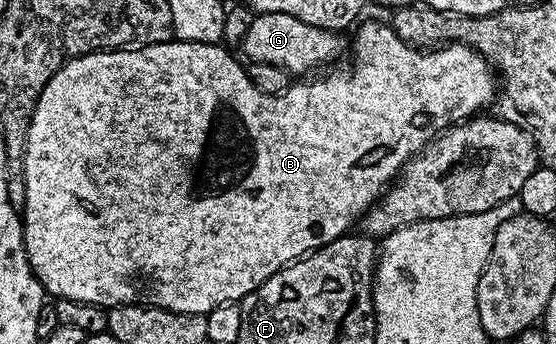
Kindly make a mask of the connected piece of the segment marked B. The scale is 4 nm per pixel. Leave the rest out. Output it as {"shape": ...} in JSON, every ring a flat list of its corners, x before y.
{"shape":[[364,20,364,21,363,21,363,22,362,22,362,24,360,24,360,25,359,25,359,26,358,26,358,28,356,28,356,29,355,29,355,30,354,30,354,33,355,33,355,32,356,32,356,33,355,33,355,42,353,42,353,43,352,43,352,45,351,45,351,42,350,42,350,45,349,45,349,57,350,57,350,53,351,53,351,66,349,66,349,67,348,67,348,69,335,69,335,68,332,68,332,69,331,69,331,70,330,70,330,71,327,71,327,72,331,72,331,71,332,71,332,73,327,73,327,74,325,74,325,75,324,75,324,77,319,77,319,76,320,76,320,75,315,75,315,76,312,76,312,77,311,77,311,78,310,78,310,79,299,79,299,80,296,80,296,81,295,81,295,82,294,82,294,83,293,83,293,84,291,84,291,86,289,86,289,88,287,88,287,90,286,90,286,91,284,91,284,92,283,92,283,93,278,93,278,94,277,94,277,95,265,95,265,91,257,91,257,87,253,87,253,83,252,83,252,82,251,82,251,80,250,80,250,79,249,79,249,75,248,75,248,74,247,74,247,70,246,70,246,68,244,68,244,66,243,66,243,65,242,65,242,64,241,64,241,65,240,65,240,66,239,66,239,61,240,61,240,58,239,58,239,57,238,57,238,56,236,56,236,57,237,57,237,58,235,58,235,57,234,57,234,55,233,55,233,54,231,54,231,53,234,53,234,52,232,52,232,50,231,50,231,49,230,49,230,48,227,48,227,47,224,47,224,46,223,46,223,45,222,45,222,44,219,44,219,43,216,43,216,44,214,44,214,45,210,45,210,44,209,44,209,43,193,43,193,42,192,42,192,41,181,41,181,40,178,40,178,39,172,39,172,40,170,40,170,41,166,41,166,42,165,42,165,43,157,43,157,44,156,44,156,45,140,45,140,46,138,46,138,47,128,47,128,48,125,48,125,49,109,49,109,50,106,50,106,51,104,51,104,52,102,52,102,53,86,53,86,54,85,54,85,55,81,55,81,56,80,56,80,57,75,57,75,58,74,58,74,59,73,59,73,60,72,60,72,61,66,61,66,62,65,62,65,64,63,64,63,65,62,65,62,66,61,66,61,67,60,67,60,69,59,69,59,70,58,70,58,71,57,71,57,72,55,72,55,74,54,74,54,75,53,75,53,79,49,79,49,83,45,83,45,87,44,87,44,88,43,88,43,90,42,90,42,91,41,91,41,95,40,95,40,96,39,96,39,98,38,98,38,99,37,99,37,107,36,107,36,108,35,108,35,110,34,110,34,111,33,111,33,115,32,115,32,116,31,116,31,122,30,122,30,123,29,123,29,131,28,131,28,132,27,132,27,150,26,150,26,151,25,151,25,155,24,155,24,156,23,156,23,178,24,178,24,179,25,179,25,203,24,203,24,204,23,204,23,207,22,207,22,210,21,210,21,220,22,220,22,223,23,223,23,242,24,242,24,243,25,243,25,251,26,251,26,252,27,252,27,254,28,254,28,255,29,255,29,263,30,263,30,264,31,264,31,270,32,270,32,271,34,271,34,272,35,272,35,277,36,277,36,278,37,278,37,279,38,279,38,281,40,281,40,282,41,282,41,283,42,283,42,285,43,285,43,287,44,287,44,290,46,290,46,292,47,292,47,293,48,293,48,294,50,294,50,296,51,296,51,293,52,293,52,295,53,295,53,296,52,296,52,298,55,298,55,299,58,299,58,298,60,298,60,297,64,297,64,298,65,298,65,299,73,299,73,300,74,300,74,301,84,301,84,302,85,302,85,303,93,303,93,304,94,304,94,305,102,305,102,306,104,306,104,307,114,307,114,306,116,306,116,305,155,305,155,306,157,306,157,307,158,307,158,308,159,308,159,309,168,309,168,310,169,310,169,311,173,311,173,312,174,312,174,313,201,313,201,314,204,314,204,315,206,315,206,314,209,314,209,313,211,313,211,312,213,312,213,311,214,311,214,309,215,309,215,308,217,308,217,307,221,307,221,305,222,305,222,304,229,304,229,303,231,303,231,302,240,302,240,301,242,301,242,299,243,299,243,297,244,297,244,296,245,296,245,295,249,295,249,294,250,294,250,293,251,293,251,292,252,292,252,291,254,291,254,290,255,290,255,289,256,289,256,288,257,288,257,287,261,287,261,283,265,283,265,279,269,279,269,278,270,278,270,277,271,277,271,276,272,276,272,275,274,275,274,274,275,274,275,273,276,273,276,272,277,272,277,271,281,271,281,270,282,270,282,269,284,269,284,267,285,267,285,266,287,266,287,265,290,265,290,264,291,264,291,262,292,262,292,261,297,261,297,260,299,260,299,258,301,258,301,257,305,257,305,256,307,256,307,254,308,254,308,253,313,253,313,252,315,252,315,250,316,250,316,249,320,249,320,248,321,248,321,247,325,247,325,246,326,246,326,245,328,245,328,244,329,244,329,243,333,243,333,239,337,239,337,238,338,238,338,237,341,237,341,236,344,236,344,234,346,234,346,233,347,233,347,232,348,232,348,230,350,230,350,229,347,229,347,228,349,228,349,227,350,227,350,225,351,225,351,224,353,224,353,223,354,223,354,221,355,221,355,224,356,224,356,222,358,222,358,221,359,221,359,220,360,220,360,218,362,218,362,216,363,216,363,214,364,214,364,213,366,213,366,212,367,212,367,210,368,210,368,209,370,209,370,208,371,208,371,206,372,206,372,205,374,205,374,204,375,204,375,202,376,202,376,201,378,201,378,200,379,200,379,198,380,198,380,197,382,197,382,196,383,196,383,194,384,194,384,193,386,193,386,192,387,192,387,186,388,186,388,185,390,185,390,184,391,184,391,182,392,182,392,181,394,181,394,180,395,180,395,178,396,178,396,177,398,177,398,176,399,176,399,173,400,173,400,172,401,172,401,170,402,170,402,169,403,169,403,166,404,166,404,165,406,165,406,164,407,164,407,162,408,162,408,161,410,161,410,160,411,160,411,158,412,158,412,157,414,157,414,156,415,156,415,154,417,154,417,153,419,153,419,152,421,152,421,151,422,151,422,150,423,150,423,149,424,149,424,148,425,148,425,146,427,146,427,144,429,144,429,143,430,143,430,141,432,141,432,139,433,139,433,138,435,138,435,137,438,137,438,136,439,136,439,134,440,134,440,133,442,133,442,132,443,132,443,130,444,130,444,129,446,129,446,128,447,128,447,126,448,126,448,125,457,125,457,124,459,124,459,122,461,122,461,121,465,121,465,120,468,120,468,119,470,119,470,118,472,118,472,117,474,117,474,116,476,116,476,115,479,115,479,114,482,114,482,113,483,113,483,112,484,112,484,110,486,110,486,109,483,109,483,108,485,108,485,107,486,107,486,105,487,105,487,104,489,104,489,103,490,103,490,101,491,101,491,104,492,104,492,102,494,102,494,101,495,101,495,100,496,100,496,97,497,97,497,77,496,77,496,74,495,74,495,73,494,73,494,72,493,72,493,70,492,70,492,68,491,68,491,66,490,66,490,65,488,65,488,63,487,63,487,60,485,60,485,58,483,58,483,57,482,57,482,56,481,56,481,55,480,55,480,54,479,54,479,52,477,52,477,50,476,50,476,49,471,49,471,48,470,48,470,47,468,47,468,45,457,45,457,44,454,44,454,43,448,43,448,44,446,44,446,45,440,45,440,46,438,46,438,47,431,47,431,48,428,48,428,49,427,49,427,50,426,50,426,51,424,51,424,50,421,50,421,49,416,49,416,48,415,48,415,46,414,46,414,45,406,45,406,43,405,43,405,42,404,42,404,41,403,41,403,40,402,40,402,39,400,39,400,37,399,37,399,36,397,36,397,34,395,34,395,32,393,32,393,31,392,31,392,30,391,30,391,27,390,27,390,24,387,24,387,23,384,23,384,22,383,22,383,25,382,25,382,23,381,23,381,22,379,22,379,21,367,21,367,22,366,22,366,21,367,21,367,20]]}

